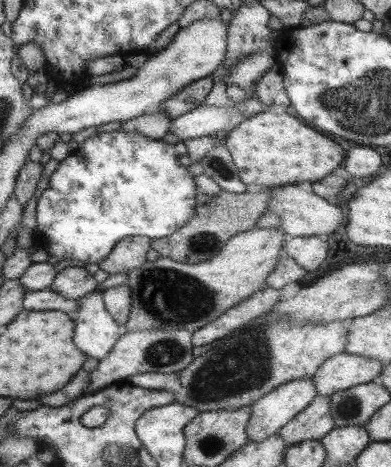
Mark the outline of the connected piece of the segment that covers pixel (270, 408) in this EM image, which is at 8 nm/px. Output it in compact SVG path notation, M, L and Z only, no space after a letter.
M311 378L286 382L263 394L250 405L250 418L246 422L248 441L260 442L276 435L316 395Z

